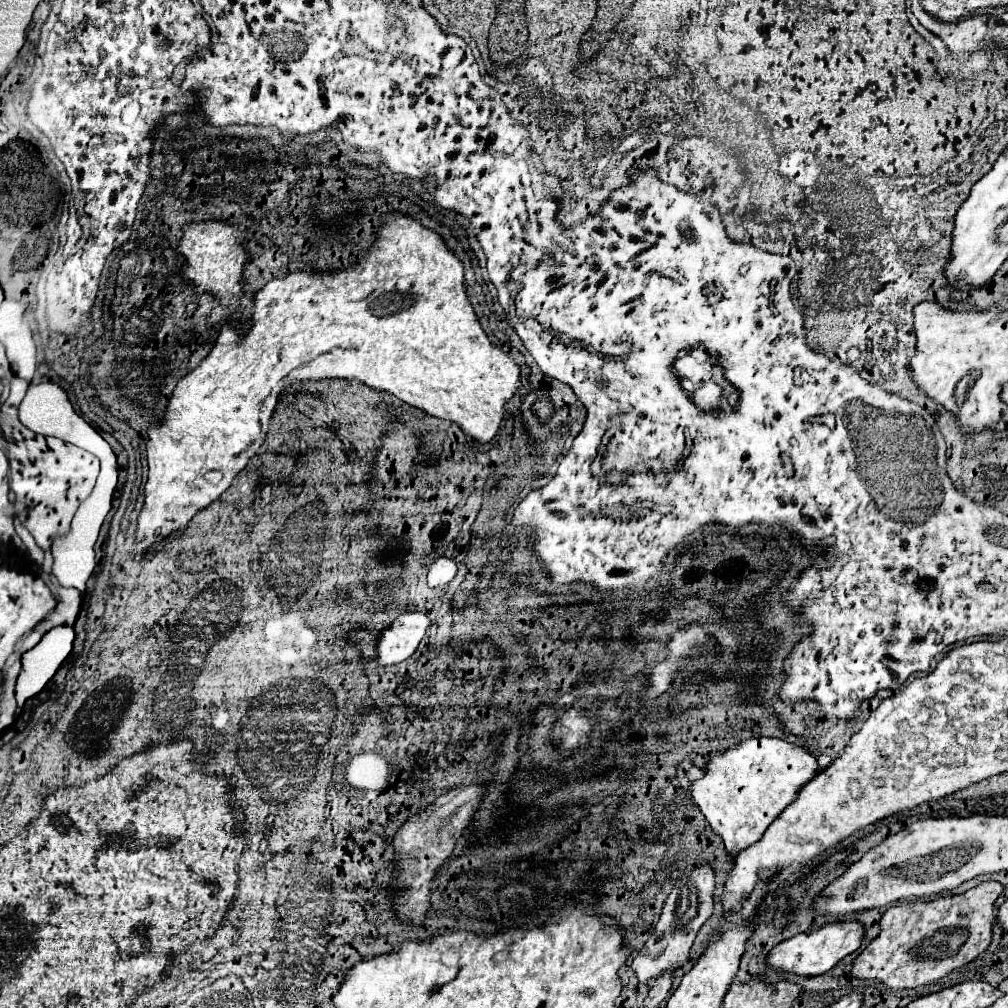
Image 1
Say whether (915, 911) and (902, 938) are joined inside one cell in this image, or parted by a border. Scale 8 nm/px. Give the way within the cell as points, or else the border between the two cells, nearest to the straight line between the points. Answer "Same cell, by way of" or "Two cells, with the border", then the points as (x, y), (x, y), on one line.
Same cell, by way of (909, 925)

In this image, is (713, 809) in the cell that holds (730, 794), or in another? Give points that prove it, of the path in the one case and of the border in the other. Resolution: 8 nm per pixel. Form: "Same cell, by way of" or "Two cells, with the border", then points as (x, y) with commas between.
Same cell, by way of (717, 800)

